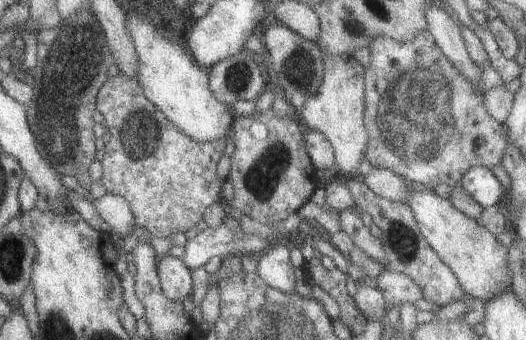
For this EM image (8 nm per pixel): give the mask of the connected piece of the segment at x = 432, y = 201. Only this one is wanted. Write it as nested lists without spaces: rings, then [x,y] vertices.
[[[415,184],[407,186],[401,204],[407,206],[407,210],[411,212],[425,244],[435,252],[439,262],[443,262],[457,278],[463,294],[469,294],[479,304],[487,300],[487,296],[491,296],[493,292],[501,290],[503,286],[509,286],[509,270],[505,266],[507,248],[497,244],[495,236],[491,236],[485,228],[481,228],[477,220],[455,210],[451,202],[435,194],[435,190],[427,190]]]

